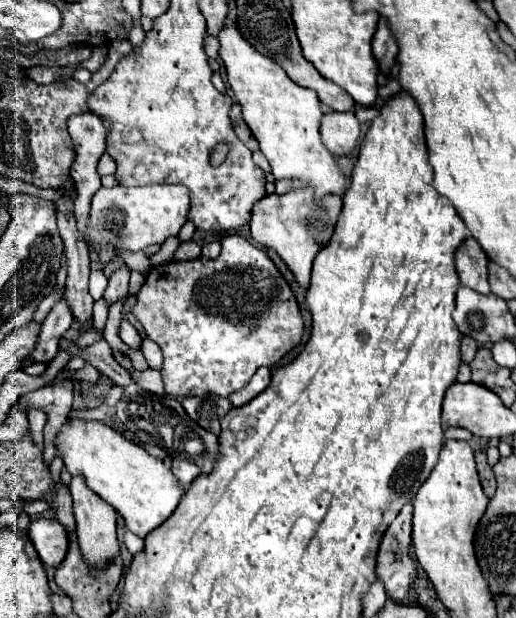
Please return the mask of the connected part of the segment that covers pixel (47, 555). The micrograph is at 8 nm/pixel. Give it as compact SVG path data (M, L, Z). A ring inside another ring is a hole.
M40 517L30 523L30 539L44 565L58 567L68 553L68 531L58 519Z

